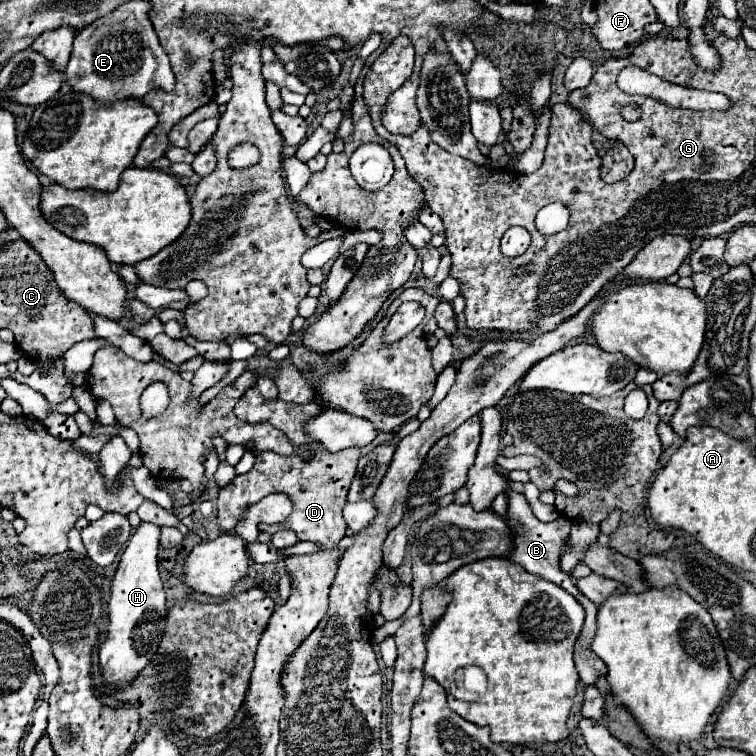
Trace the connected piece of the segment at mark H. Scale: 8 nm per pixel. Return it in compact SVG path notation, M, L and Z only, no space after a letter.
M140 524L130 536L112 580L112 590L108 600L110 624L108 624L106 640L102 642L98 652L104 682L110 686L124 686L130 680L134 680L158 650L158 644L164 634L162 630L146 630L150 622L156 624L166 618L166 594L162 588L158 562L156 562L158 540L160 540L158 526Z

